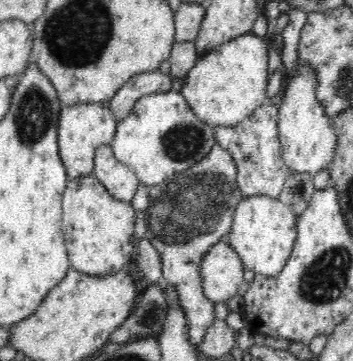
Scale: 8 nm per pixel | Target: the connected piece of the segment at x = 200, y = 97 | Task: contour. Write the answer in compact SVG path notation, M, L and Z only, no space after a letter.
M251 33L210 49L200 56L177 89L196 116L210 126L234 126L266 101L268 39Z

